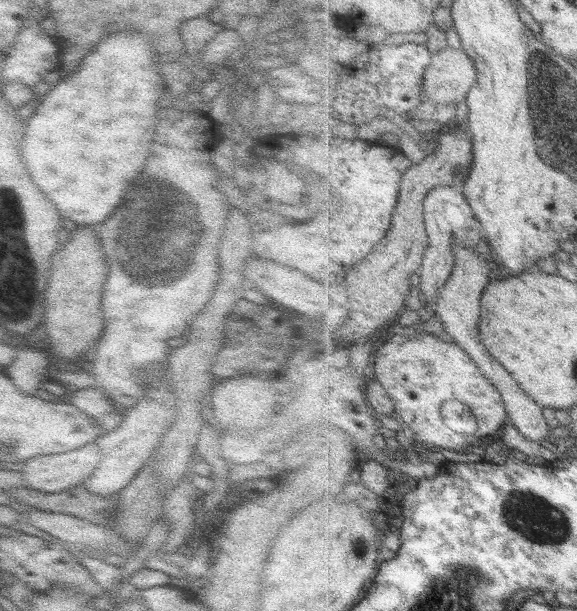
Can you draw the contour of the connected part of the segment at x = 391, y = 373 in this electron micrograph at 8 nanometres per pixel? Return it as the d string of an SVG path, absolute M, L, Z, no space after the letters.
M396 333L378 350L374 367L374 377L394 400L396 414L414 431L415 438L412 443L423 443L438 450L456 452L465 452L467 446L461 446L463 442L473 443L473 436L469 438L465 433L455 434L453 430L449 434L447 424L443 422L443 412L439 412L449 400L459 400L471 406L473 410L479 410L472 412L478 420L478 440L499 432L509 422L506 402L500 387L485 376L476 359L457 342L441 341L431 333L422 336Z

